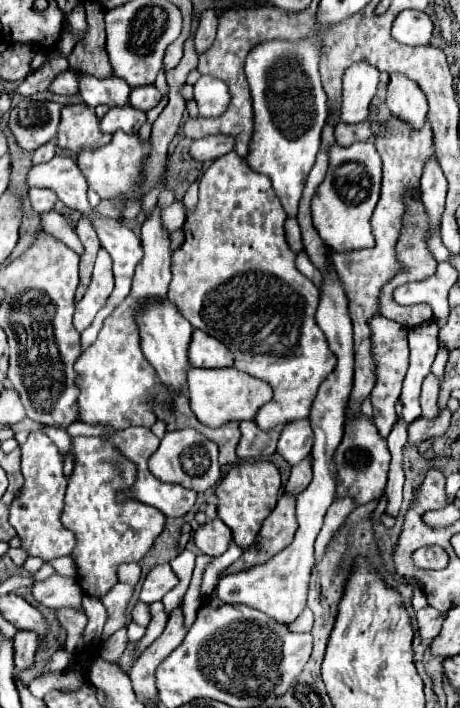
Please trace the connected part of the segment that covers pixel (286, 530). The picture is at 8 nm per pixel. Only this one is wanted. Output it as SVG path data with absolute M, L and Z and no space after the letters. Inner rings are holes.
M292 494L280 496L278 506L264 520L256 548L248 548L228 570L224 570L224 574L240 572L240 570L246 570L250 566L264 564L292 542L296 528L298 528L296 514L294 514L294 502L296 502L296 496L292 496Z

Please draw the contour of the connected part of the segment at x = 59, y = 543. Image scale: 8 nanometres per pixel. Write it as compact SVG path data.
M42 432L29 434L20 448L24 488L20 498L14 498L10 506L10 524L20 536L20 548L28 556L38 556L44 562L68 556L76 546L76 536L72 530L66 530L60 520L68 486L68 476L64 476L64 458L60 456L56 444Z

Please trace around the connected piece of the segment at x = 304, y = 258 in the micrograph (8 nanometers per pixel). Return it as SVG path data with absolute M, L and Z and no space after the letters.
M304 250L298 252L298 256L296 256L296 268L298 268L304 276L308 276L308 278L316 284L316 288L322 286L322 272L310 262L310 258L308 258L308 254L306 254Z

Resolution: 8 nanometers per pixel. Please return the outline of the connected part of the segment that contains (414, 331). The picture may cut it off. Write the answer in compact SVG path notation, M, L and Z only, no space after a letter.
M424 322L420 326L410 328L408 342L410 342L410 368L404 378L404 388L400 396L402 420L406 424L410 424L422 414L418 398L420 398L422 380L426 378L426 374L430 374L432 362L438 352L438 324Z

